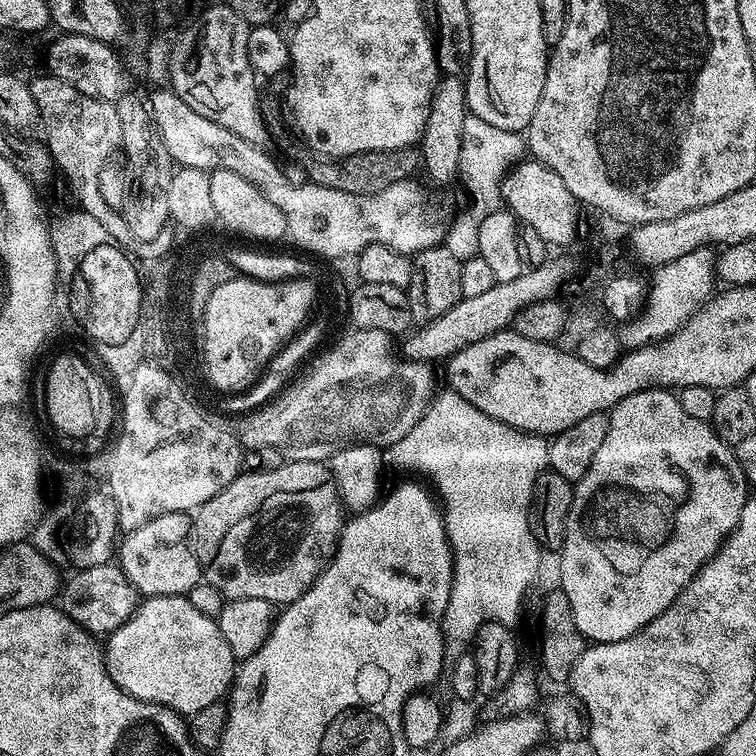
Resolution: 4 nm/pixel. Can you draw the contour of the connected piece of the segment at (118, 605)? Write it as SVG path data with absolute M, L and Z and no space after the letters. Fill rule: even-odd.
M109 562L102 566L81 568L75 573L72 581L63 585L58 596L59 607L78 626L82 626L89 634L111 634L118 630L135 614L142 597L136 587L128 581L119 563Z

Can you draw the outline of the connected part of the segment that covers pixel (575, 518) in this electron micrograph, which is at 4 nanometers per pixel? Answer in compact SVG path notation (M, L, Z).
M647 388L638 394L630 394L630 398L622 398L607 413L608 429L602 446L598 446L598 454L594 454L594 462L590 462L590 470L586 470L584 477L575 481L572 494L572 505L568 515L568 525L564 535L564 544L560 547L560 584L559 591L570 598L570 610L574 610L574 626L582 633L585 641L592 644L606 642L622 642L622 638L630 638L642 626L646 626L654 618L662 614L678 598L678 594L695 578L696 572L712 555L719 550L720 545L728 539L738 526L742 506L748 501L750 485L742 474L742 466L738 466L735 451L718 438L718 434L706 420L693 418L682 410L682 402L675 391L662 388Z

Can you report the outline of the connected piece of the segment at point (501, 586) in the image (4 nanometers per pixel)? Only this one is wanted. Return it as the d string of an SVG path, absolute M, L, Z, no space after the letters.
M451 390L445 391L445 396L437 395L433 399L431 406L426 410L426 414L418 422L418 426L414 426L414 430L410 430L410 434L406 434L406 438L402 438L398 442L394 442L391 448L387 449L386 456L396 468L401 468L404 472L417 472L431 487L436 487L435 495L438 497L439 503L442 505L442 515L444 518L444 534L448 538L448 544L452 548L452 589L450 590L450 602L444 611L444 646L449 657L465 655L464 648L473 643L476 638L476 632L487 622L487 620L499 620L500 623L509 626L515 625L515 620L520 616L520 607L524 604L524 595L528 592L528 587L536 580L536 575L540 572L540 555L542 549L540 543L534 538L532 527L528 521L528 508L532 504L532 491L534 490L534 482L539 478L540 473L548 468L548 446L549 441L542 436L534 436L519 432L517 428L506 426L502 422L498 422L470 402L466 402L466 398L462 398L456 392Z

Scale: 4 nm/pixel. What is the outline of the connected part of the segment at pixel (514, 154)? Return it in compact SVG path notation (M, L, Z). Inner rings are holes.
M467 113L462 126L462 139L460 139L460 156L459 156L459 175L463 176L464 182L472 196L466 212L457 213L453 219L452 228L448 232L444 246L450 250L452 255L460 260L461 263L471 260L480 254L478 241L478 226L490 216L490 214L499 211L504 204L503 185L508 173L521 163L526 154L525 137L518 132L501 130L498 126L493 126L490 122L485 122L477 115Z

